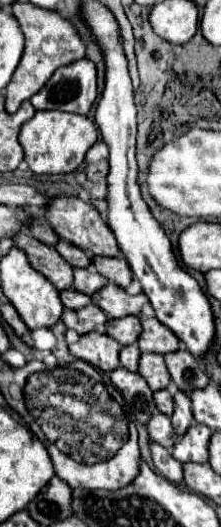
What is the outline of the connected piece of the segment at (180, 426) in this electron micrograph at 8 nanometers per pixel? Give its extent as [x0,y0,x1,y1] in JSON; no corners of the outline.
[171,391,193,437]

